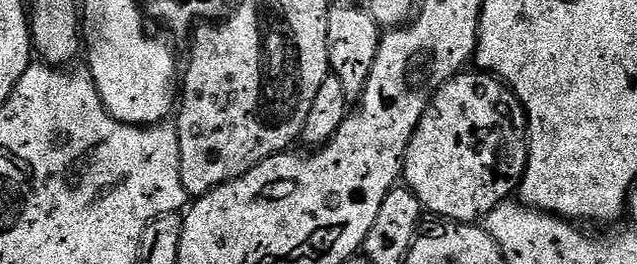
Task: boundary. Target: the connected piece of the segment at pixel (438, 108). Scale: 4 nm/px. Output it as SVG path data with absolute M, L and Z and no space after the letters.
M462 71L457 76L452 77L433 96L433 102L427 107L423 119L419 119L419 127L415 135L411 135L411 143L405 152L403 162L403 181L414 195L419 199L422 210L434 213L437 217L446 217L444 220L449 223L459 225L471 225L484 222L485 216L492 211L499 203L510 200L509 193L518 188L519 182L525 175L525 165L529 162L529 142L527 140L527 122L525 119L525 108L521 105L521 100L513 94L512 89L504 81L498 79L489 71Z

